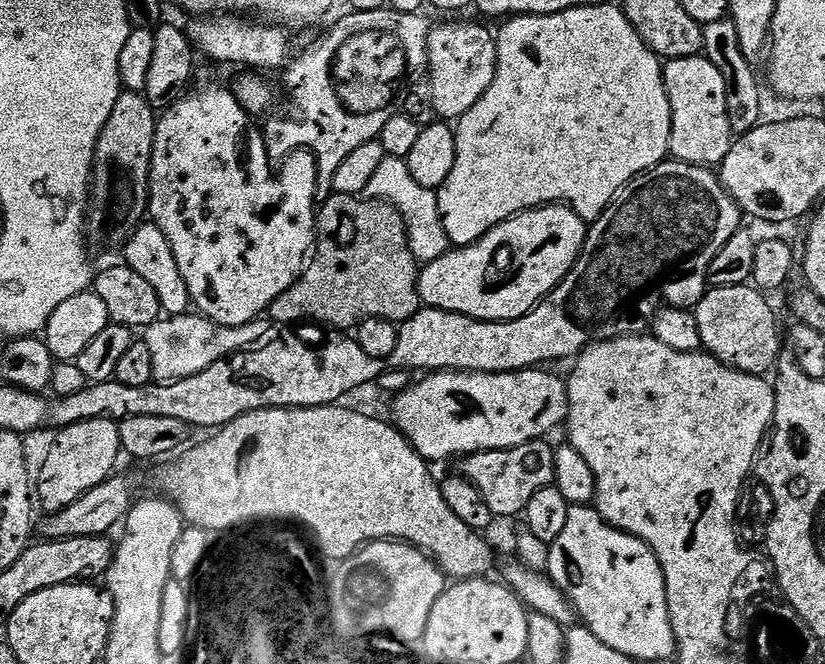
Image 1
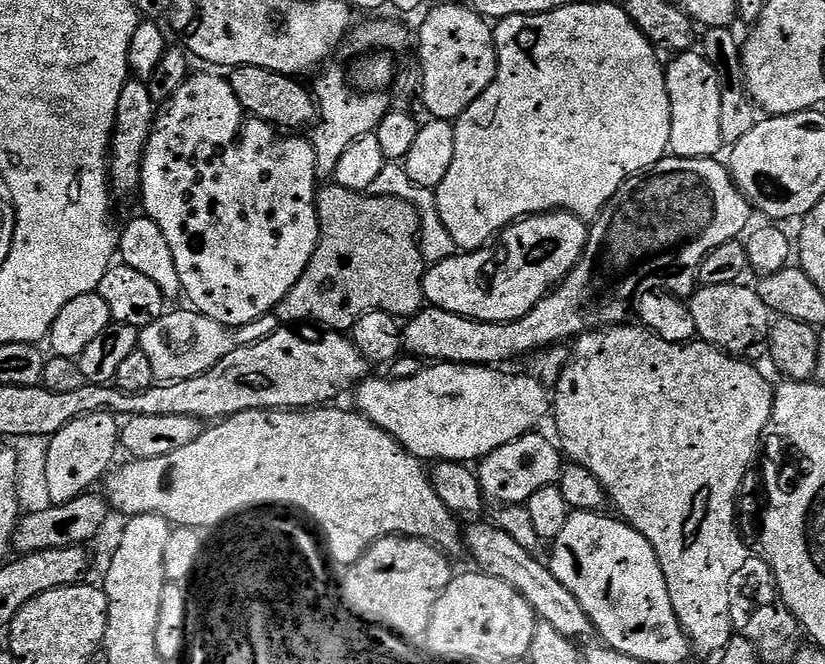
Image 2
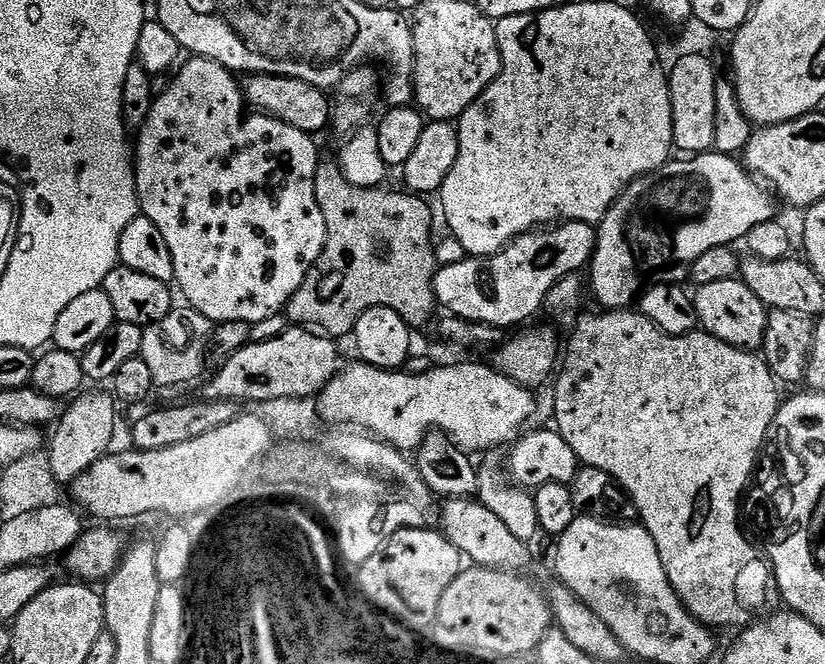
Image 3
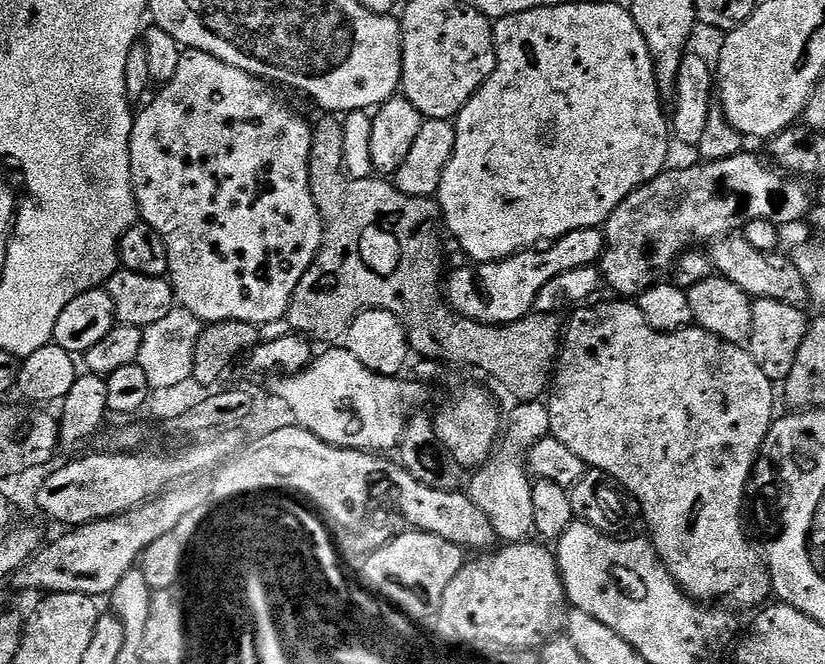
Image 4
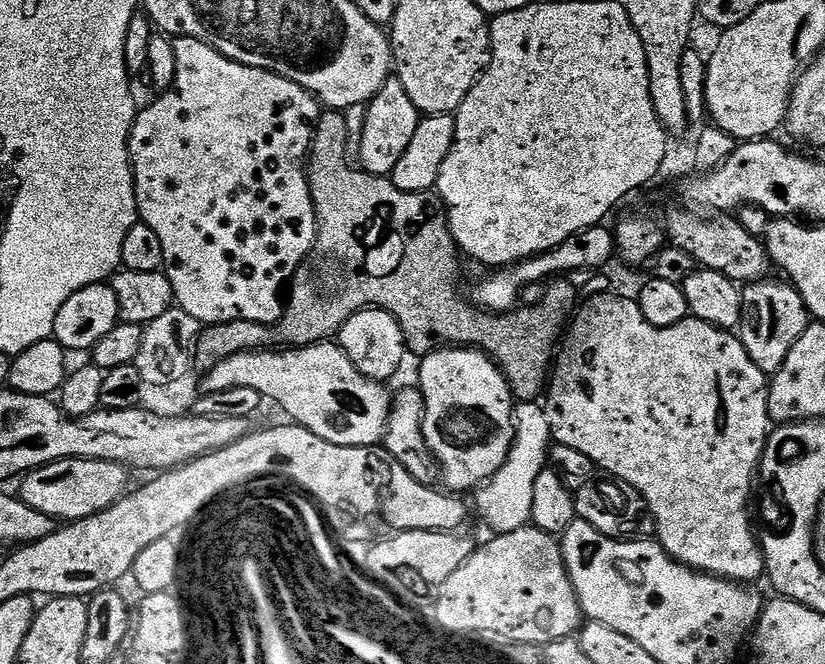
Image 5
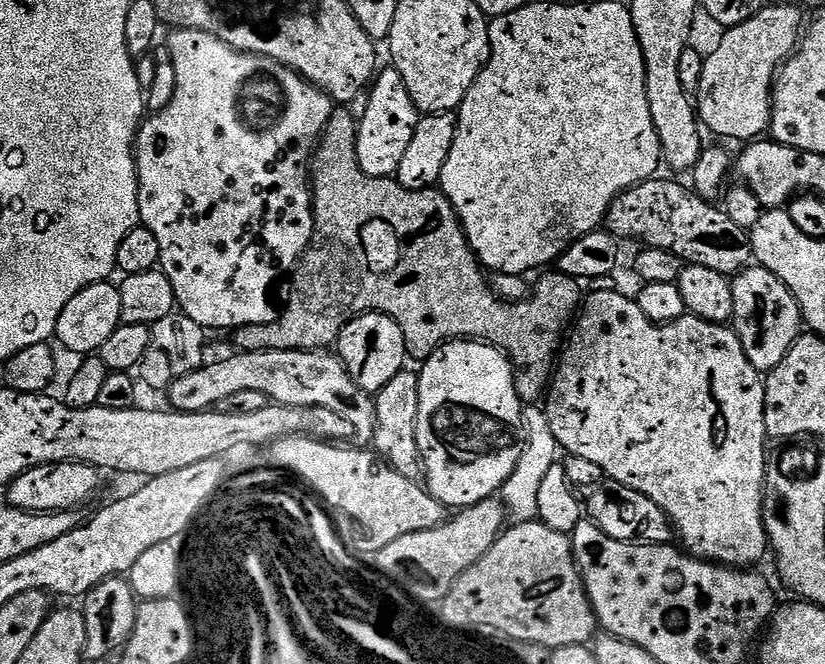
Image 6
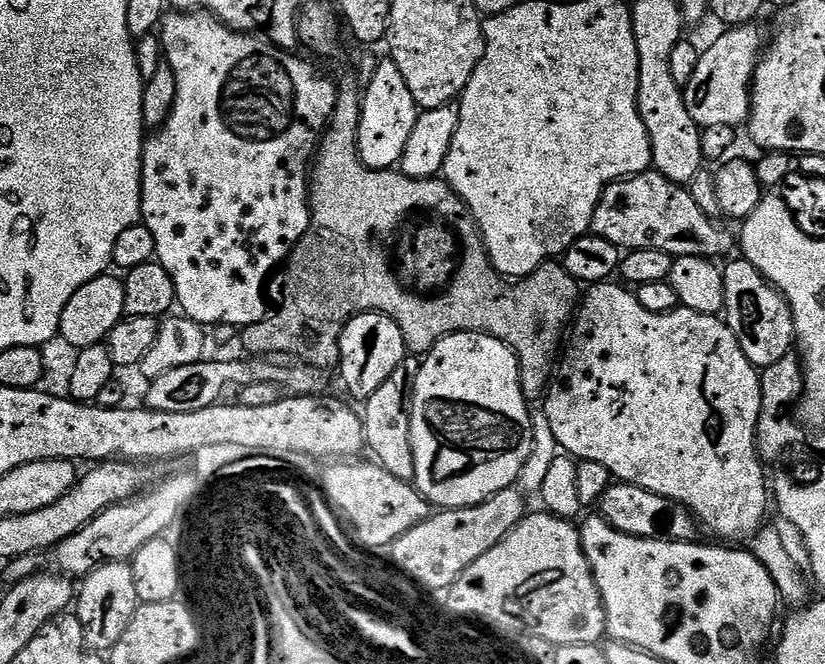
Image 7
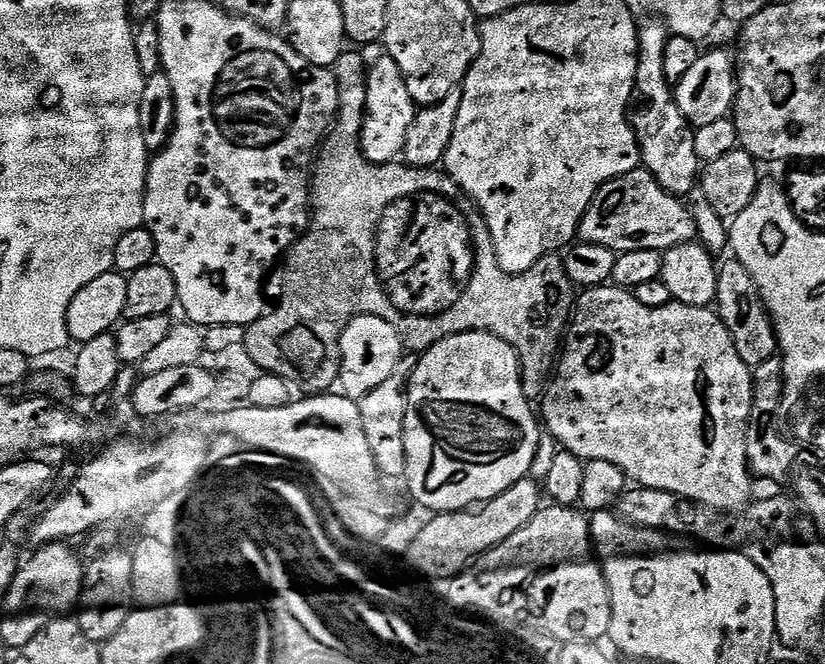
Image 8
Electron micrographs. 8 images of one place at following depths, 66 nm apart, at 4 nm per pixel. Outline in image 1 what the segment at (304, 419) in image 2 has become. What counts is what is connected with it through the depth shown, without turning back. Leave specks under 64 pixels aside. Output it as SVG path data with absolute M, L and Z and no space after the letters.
M329 406L326 408L263 408L242 414L234 418L223 428L213 431L209 440L201 442L197 448L189 447L179 458L173 459L168 469L160 476L160 488L165 497L171 500L183 514L185 521L193 528L205 528L209 534L216 532L227 533L229 530L236 530L241 525L248 526L253 522L292 522L297 520L305 524L310 531L316 535L320 543L319 551L330 560L344 560L359 552L361 547L373 540L387 540L395 538L414 548L419 548L427 556L435 560L445 577L457 580L478 580L489 575L492 568L492 548L484 541L481 533L475 532L450 506L446 506L446 498L442 498L442 490L439 483L428 473L429 461L423 460L414 450L414 446L398 431L387 419L375 420L372 416L363 416L352 408L340 408L344 406Z

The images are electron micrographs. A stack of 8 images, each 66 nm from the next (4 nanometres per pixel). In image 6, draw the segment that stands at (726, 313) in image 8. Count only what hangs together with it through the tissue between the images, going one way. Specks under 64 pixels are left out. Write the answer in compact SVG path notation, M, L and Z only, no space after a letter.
M749 266L731 277L734 294L734 310L730 321L736 336L742 342L742 350L746 350L746 358L759 370L767 374L786 358L790 346L802 334L802 317L800 307L790 294L790 290L770 270L759 266Z

